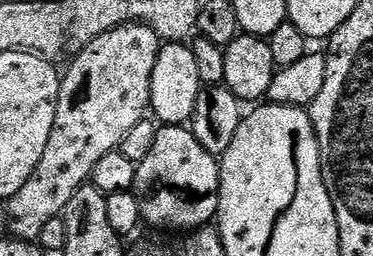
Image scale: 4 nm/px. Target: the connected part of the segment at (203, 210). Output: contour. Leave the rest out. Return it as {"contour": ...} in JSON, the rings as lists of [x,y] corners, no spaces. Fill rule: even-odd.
{"contour":[[[182,125],[158,127],[152,153],[137,164],[133,192],[140,205],[142,223],[171,227],[171,232],[185,233],[205,227],[218,213],[219,160],[196,141],[194,132]]]}

